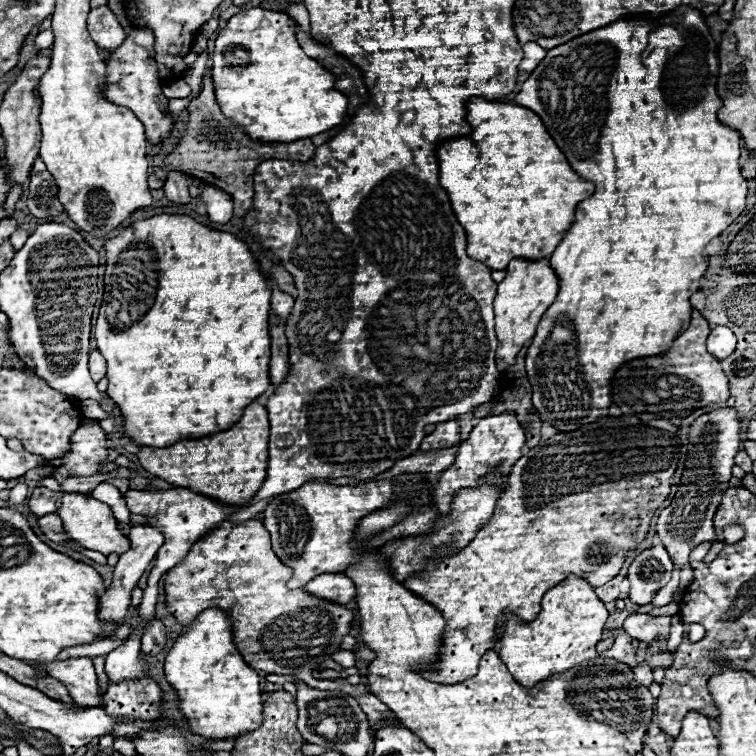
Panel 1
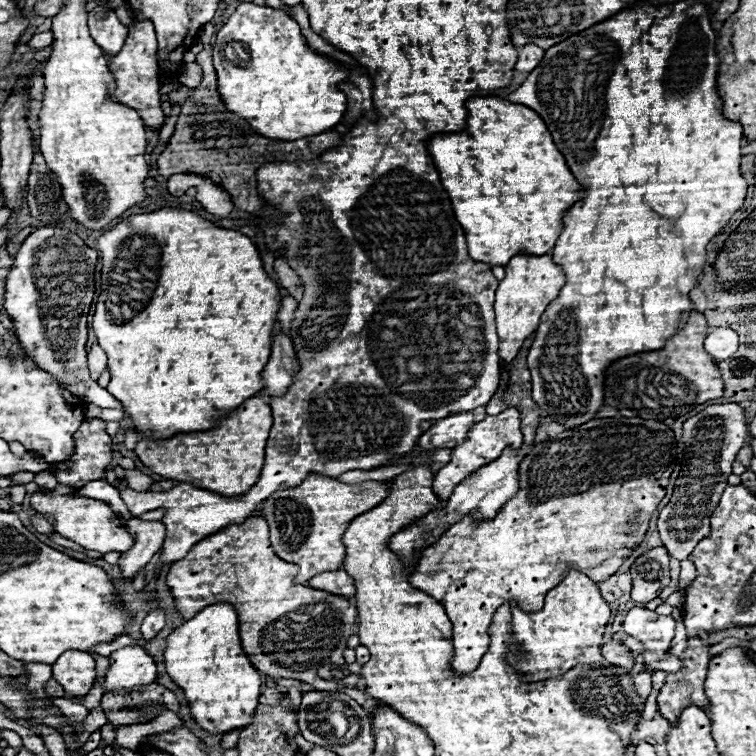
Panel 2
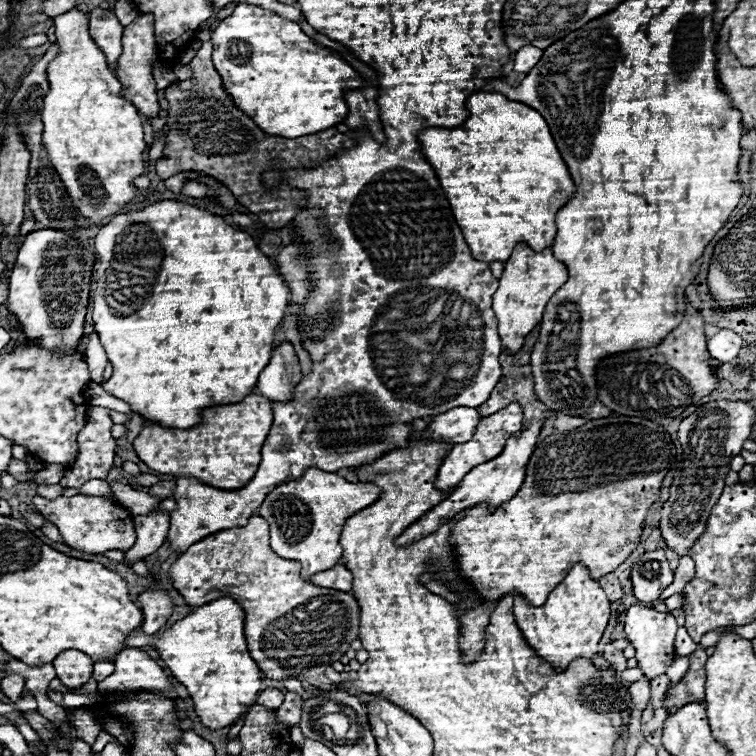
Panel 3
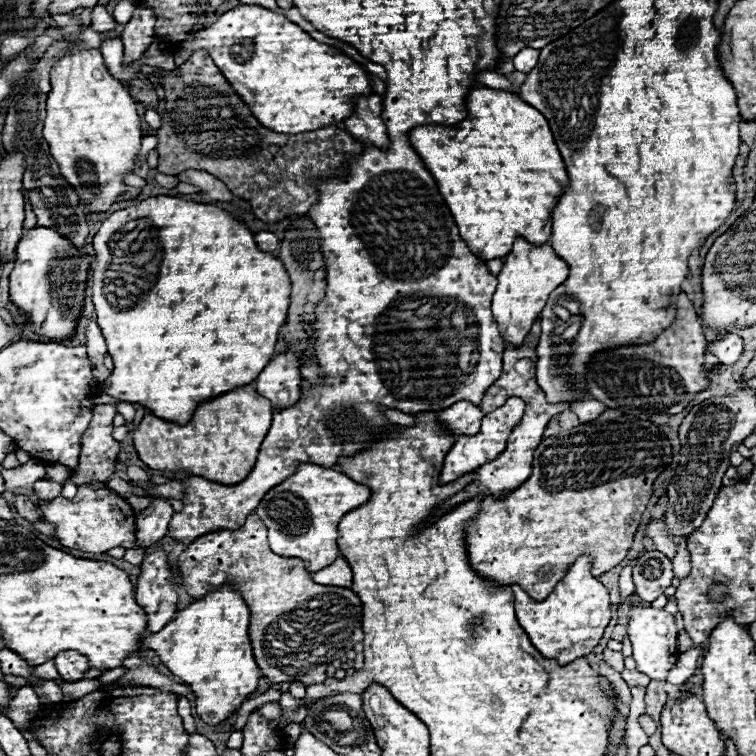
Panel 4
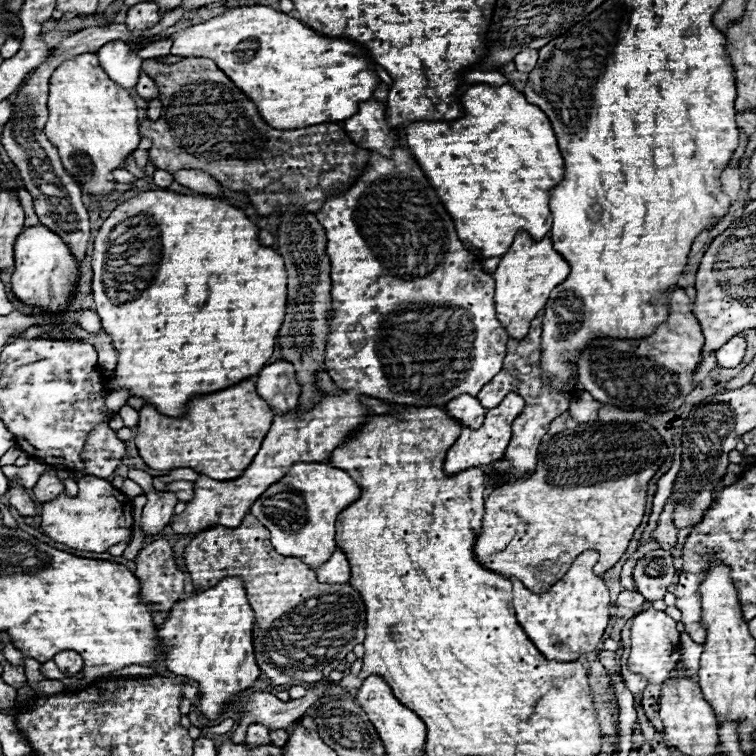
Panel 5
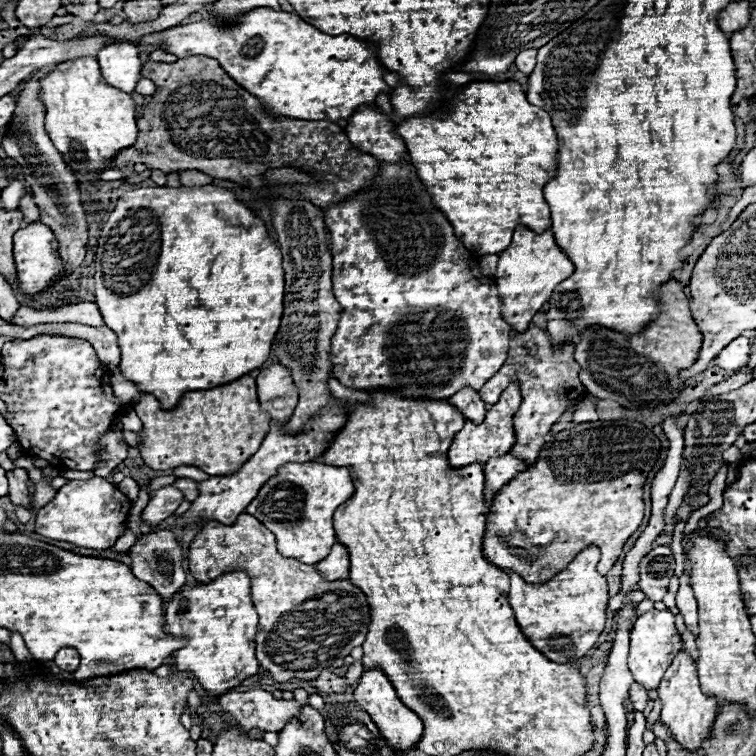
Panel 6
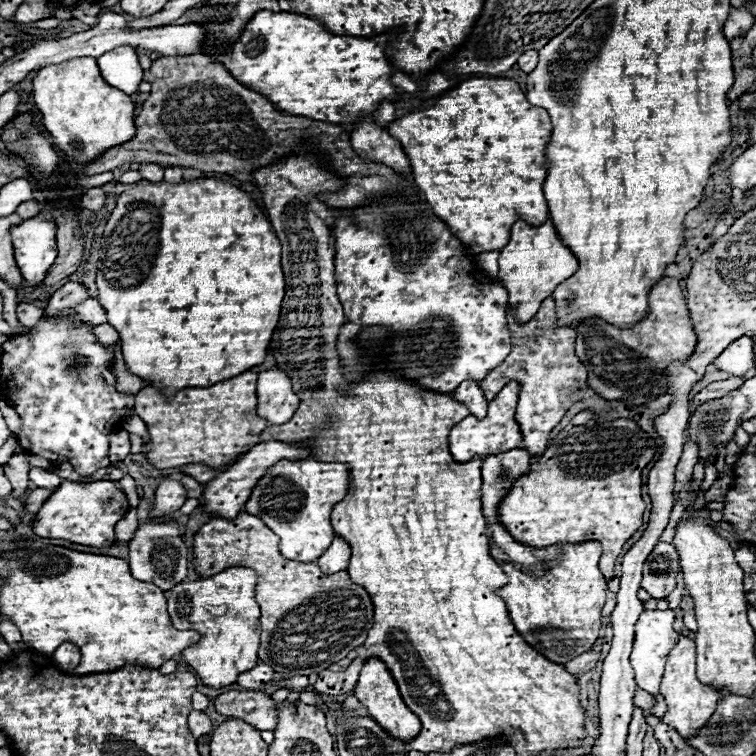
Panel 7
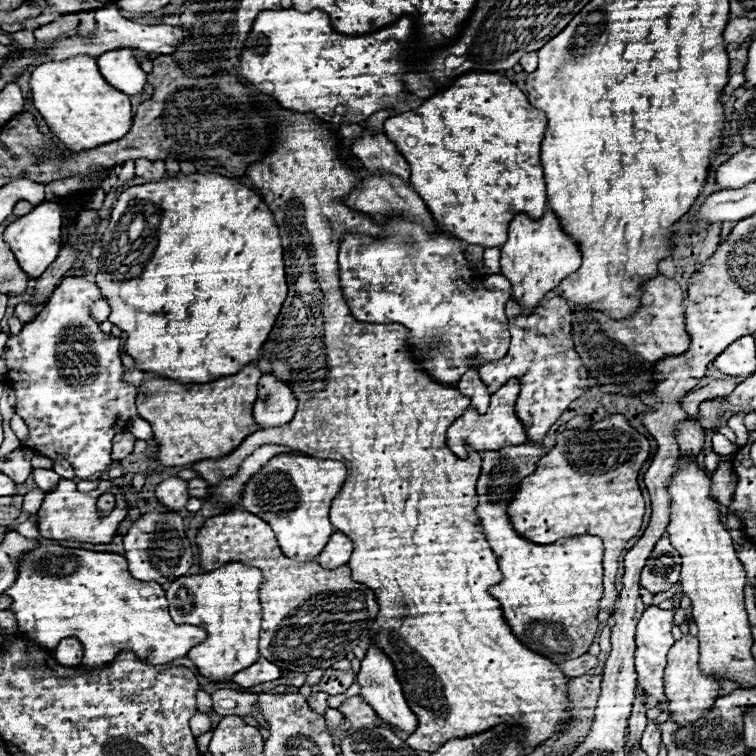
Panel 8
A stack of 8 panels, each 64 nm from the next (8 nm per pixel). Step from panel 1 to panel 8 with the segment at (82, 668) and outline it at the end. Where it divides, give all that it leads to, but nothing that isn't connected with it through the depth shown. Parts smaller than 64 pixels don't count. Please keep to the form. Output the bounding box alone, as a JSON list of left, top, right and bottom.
[54,638,82,666]

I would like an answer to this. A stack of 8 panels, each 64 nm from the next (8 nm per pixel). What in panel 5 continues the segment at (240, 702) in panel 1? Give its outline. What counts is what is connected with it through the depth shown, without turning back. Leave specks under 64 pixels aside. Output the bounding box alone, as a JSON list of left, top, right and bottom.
[158,576,260,720]

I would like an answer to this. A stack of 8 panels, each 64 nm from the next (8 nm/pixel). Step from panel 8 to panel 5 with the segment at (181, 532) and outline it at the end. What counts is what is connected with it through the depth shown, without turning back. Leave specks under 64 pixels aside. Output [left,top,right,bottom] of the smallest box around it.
[136,536,184,626]

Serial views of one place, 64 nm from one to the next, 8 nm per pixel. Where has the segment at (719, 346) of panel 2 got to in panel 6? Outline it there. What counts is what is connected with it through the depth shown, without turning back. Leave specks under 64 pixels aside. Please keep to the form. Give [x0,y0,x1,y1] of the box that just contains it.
[714,336,750,372]

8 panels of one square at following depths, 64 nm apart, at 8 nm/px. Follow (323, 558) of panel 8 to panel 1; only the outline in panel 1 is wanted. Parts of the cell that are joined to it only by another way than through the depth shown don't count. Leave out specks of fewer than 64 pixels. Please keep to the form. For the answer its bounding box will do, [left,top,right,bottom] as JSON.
[304,572,356,604]

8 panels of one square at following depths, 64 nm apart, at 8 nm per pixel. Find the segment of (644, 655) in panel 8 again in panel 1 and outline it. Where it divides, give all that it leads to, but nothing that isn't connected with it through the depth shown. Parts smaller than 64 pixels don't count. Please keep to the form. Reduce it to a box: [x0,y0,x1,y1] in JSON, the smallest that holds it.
[624,614,672,644]

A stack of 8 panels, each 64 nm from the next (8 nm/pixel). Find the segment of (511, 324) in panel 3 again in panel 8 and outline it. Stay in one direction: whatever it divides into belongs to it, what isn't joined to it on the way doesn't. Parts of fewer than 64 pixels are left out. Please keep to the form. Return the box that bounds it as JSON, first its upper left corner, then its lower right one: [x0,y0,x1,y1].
[500,210,582,312]

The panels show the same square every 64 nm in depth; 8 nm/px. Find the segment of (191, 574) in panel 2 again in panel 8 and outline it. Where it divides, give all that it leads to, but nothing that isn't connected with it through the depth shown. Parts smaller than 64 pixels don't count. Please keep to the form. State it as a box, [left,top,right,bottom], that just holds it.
[196,510,378,674]

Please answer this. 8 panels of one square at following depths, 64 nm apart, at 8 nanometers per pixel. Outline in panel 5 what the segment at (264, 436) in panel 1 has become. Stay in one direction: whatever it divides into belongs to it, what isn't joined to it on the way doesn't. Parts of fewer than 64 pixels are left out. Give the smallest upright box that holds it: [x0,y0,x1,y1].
[136,378,272,480]

